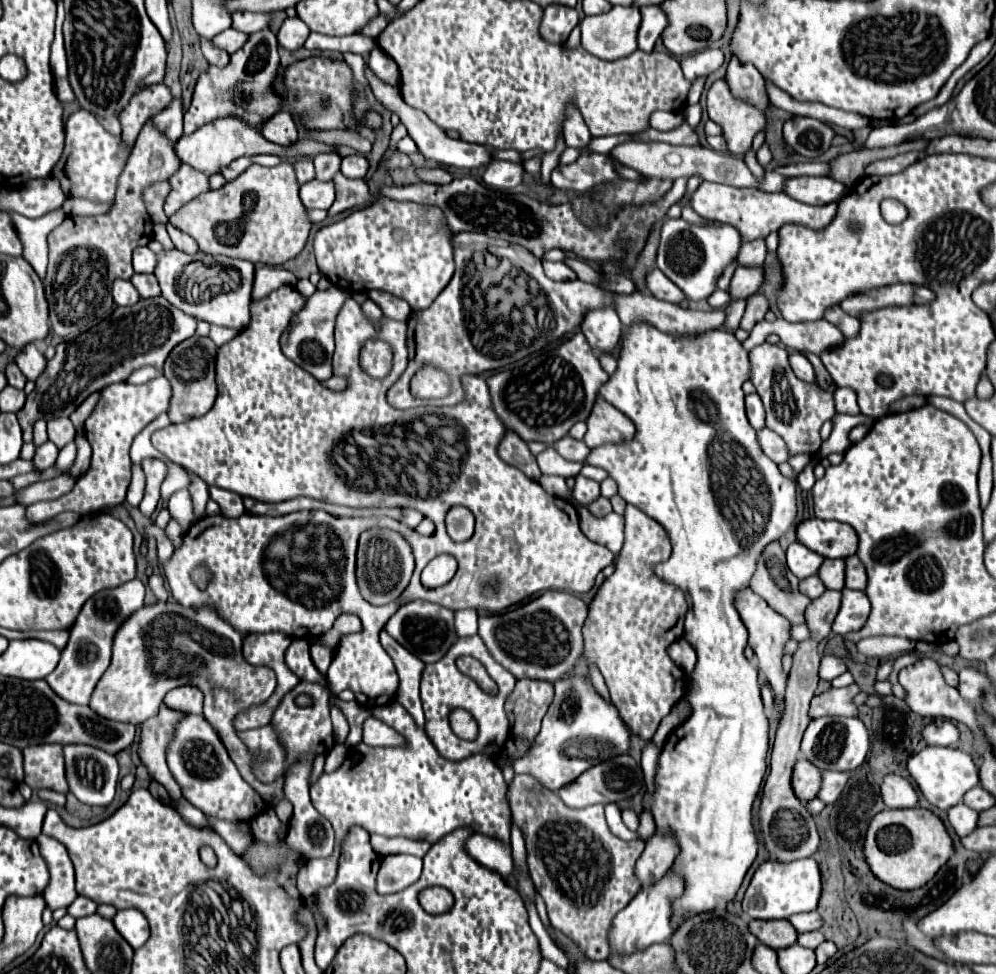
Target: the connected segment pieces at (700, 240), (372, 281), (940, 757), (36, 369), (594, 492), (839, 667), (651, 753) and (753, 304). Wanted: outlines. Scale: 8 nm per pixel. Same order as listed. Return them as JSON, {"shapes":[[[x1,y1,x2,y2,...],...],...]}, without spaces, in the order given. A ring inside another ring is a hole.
{"shapes":[[[667,219,661,225,661,239,657,249,657,267,687,295,691,301,707,299,721,277,723,269,737,259,741,249,739,233,731,225,717,223,717,227,697,227,683,219]],[[379,197,377,203,351,213,343,221,321,227,313,249,319,269,335,287,351,293,381,289,405,299,413,311,419,311,431,305,453,277,451,235,443,211]],[[923,747,919,753,915,753,909,759,907,769,909,769,909,775,915,779,923,797,937,809,945,809,945,811,961,803,963,795,975,785,979,785,979,769,973,757,955,747]],[[29,343,25,349,21,349,21,351,17,353,17,357,15,357,15,363,17,363,17,367,21,369,21,373,23,373,27,379,31,379,31,381,35,381,35,379,43,373,43,369,45,369,45,365,47,365,43,353,37,349,35,343]],[[583,475,575,477,575,489,573,489,573,497,583,503,589,505,591,501,595,501,599,497,599,483,593,479,587,479]],[[825,655,825,657,821,659,821,667,819,667,819,677,821,677,821,679,831,681,831,679,835,679,837,675,841,675,841,673,845,673,845,671,847,671,847,667,845,667,845,663,843,663,839,657,835,657,835,655]],[[649,741,649,745,643,751,641,757,641,767,643,767,643,775,645,775,645,783,649,789,653,789,653,779,655,779,655,765,659,759,659,749]],[[751,295,747,299,747,309,745,309,745,315,741,319,741,329,751,331,755,323,763,321,763,317,765,317,767,311,769,311,769,307,767,307,765,297,763,295]]]}

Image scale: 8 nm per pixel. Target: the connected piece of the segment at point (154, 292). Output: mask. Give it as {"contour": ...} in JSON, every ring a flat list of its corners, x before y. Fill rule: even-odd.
{"contour":[[133,275,131,277,131,283,135,285,135,289,139,291,139,295,143,299,149,299,149,297,157,297,161,295,161,289,159,289,159,283,155,279,155,275]]}

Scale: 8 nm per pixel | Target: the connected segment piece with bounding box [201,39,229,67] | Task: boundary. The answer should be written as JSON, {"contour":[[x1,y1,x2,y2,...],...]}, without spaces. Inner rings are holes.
{"contour":[[201,39,201,49,203,49,205,59,207,59,211,65,225,67,225,65,229,63,229,55,225,55,225,51,219,51,217,47,213,47,213,45,209,43,209,39]]}

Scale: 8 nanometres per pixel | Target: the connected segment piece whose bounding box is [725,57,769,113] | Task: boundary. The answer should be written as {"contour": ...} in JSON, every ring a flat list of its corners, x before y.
{"contour":[[731,59,727,65,727,75,725,81,731,85,731,93,737,95,737,99,743,99,759,111,767,113,769,111,769,99,767,99,767,89,761,73,755,69,751,63,739,63,739,59]]}

